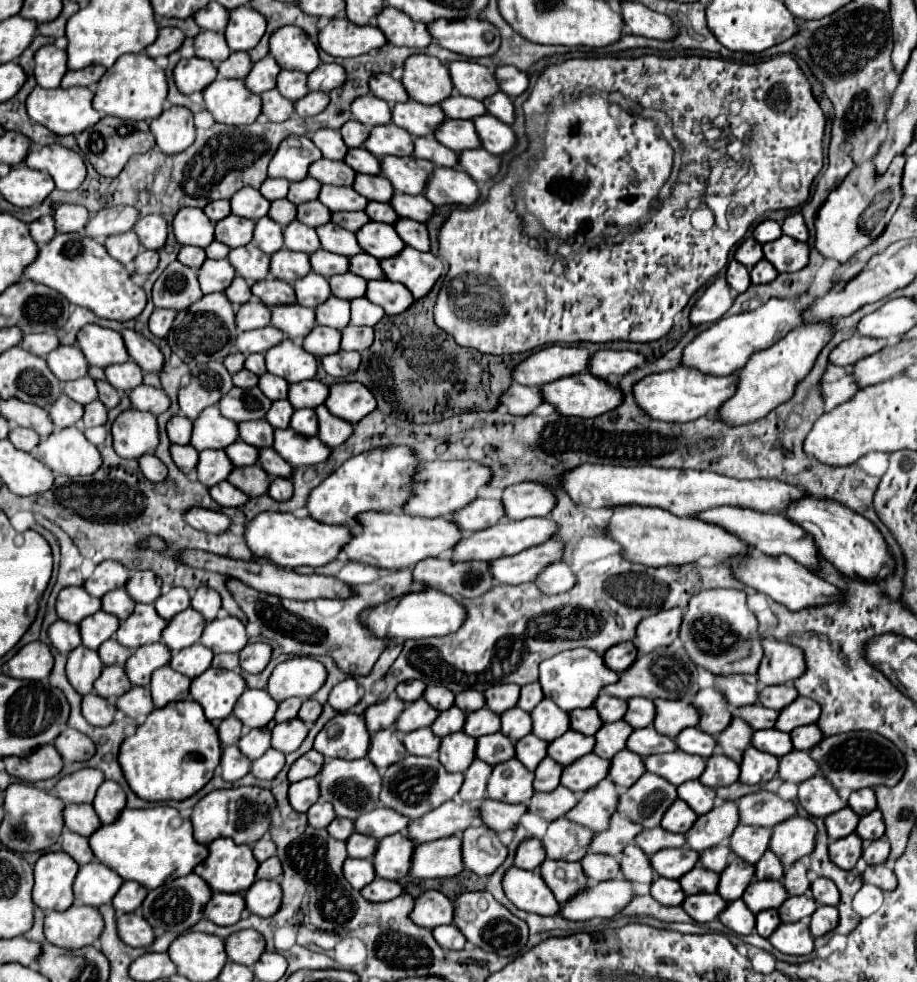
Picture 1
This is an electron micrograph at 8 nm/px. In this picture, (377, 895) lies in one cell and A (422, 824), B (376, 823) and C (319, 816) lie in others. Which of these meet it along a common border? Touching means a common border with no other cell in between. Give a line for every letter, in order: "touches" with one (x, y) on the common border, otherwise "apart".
A: apart
B: apart
C: apart

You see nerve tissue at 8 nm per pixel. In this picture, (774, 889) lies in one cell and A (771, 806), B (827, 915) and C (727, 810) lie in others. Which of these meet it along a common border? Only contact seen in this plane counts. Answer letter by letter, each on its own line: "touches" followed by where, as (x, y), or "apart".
A: apart
B: apart
C: apart

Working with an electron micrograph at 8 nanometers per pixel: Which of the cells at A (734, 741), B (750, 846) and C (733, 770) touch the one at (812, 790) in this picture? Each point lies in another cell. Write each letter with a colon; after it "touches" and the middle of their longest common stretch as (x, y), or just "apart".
A: apart
B: apart
C: apart

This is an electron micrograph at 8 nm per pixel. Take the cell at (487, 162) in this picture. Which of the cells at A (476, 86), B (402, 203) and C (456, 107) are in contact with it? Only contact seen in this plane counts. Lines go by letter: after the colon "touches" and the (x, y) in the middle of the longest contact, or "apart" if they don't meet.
A: apart
B: apart
C: apart

